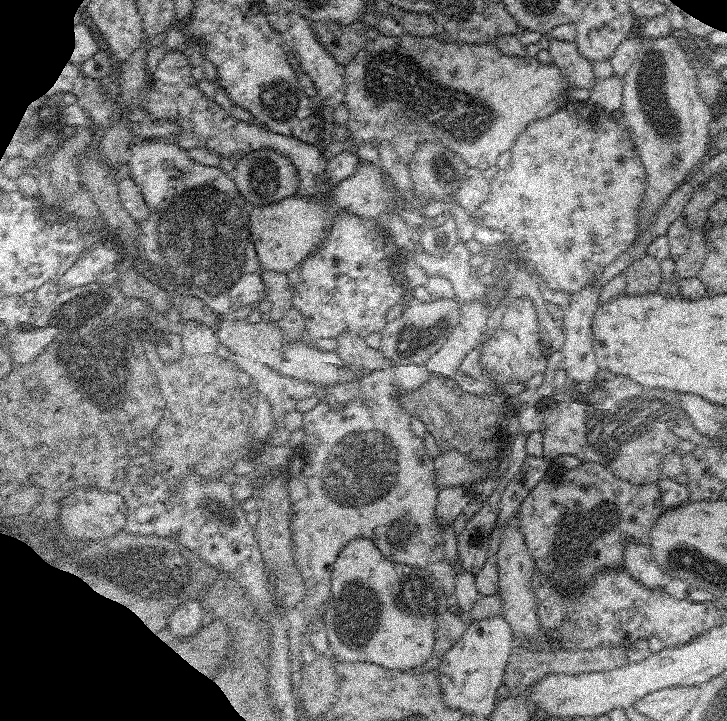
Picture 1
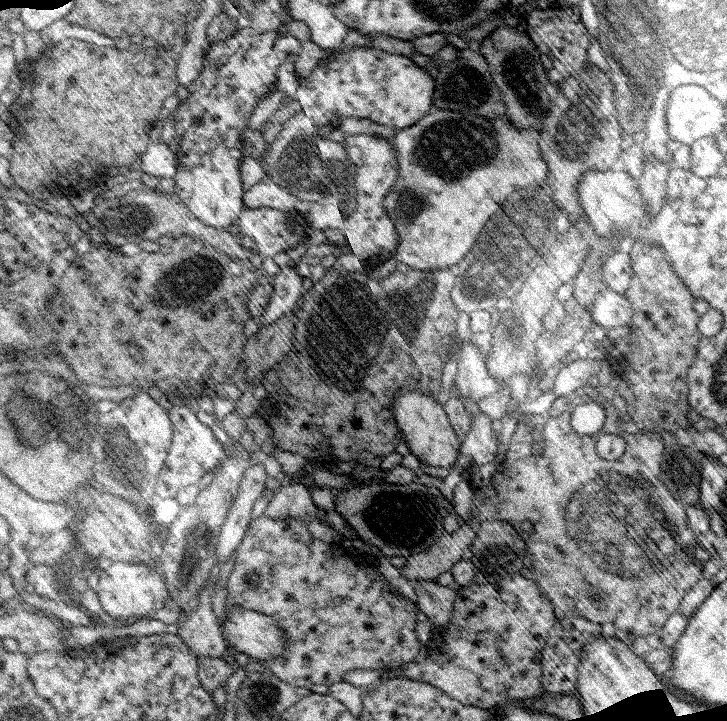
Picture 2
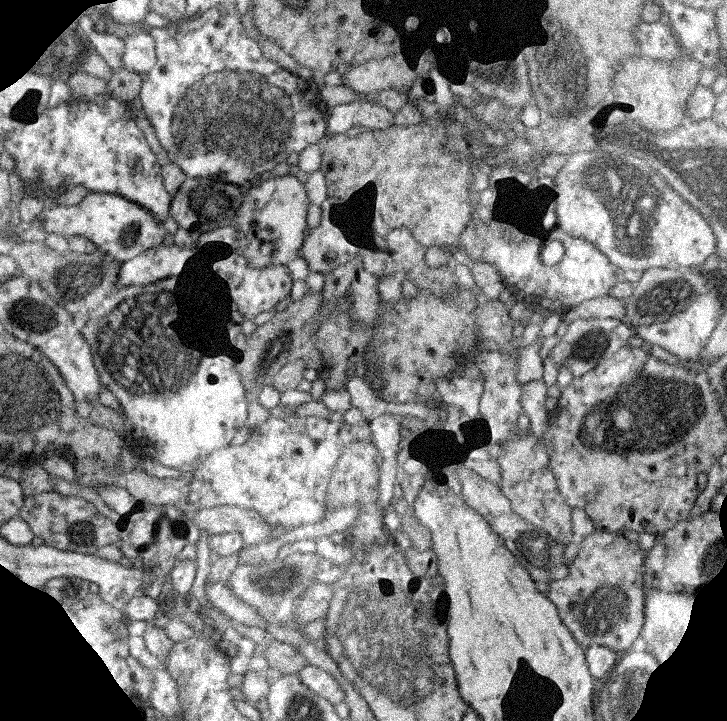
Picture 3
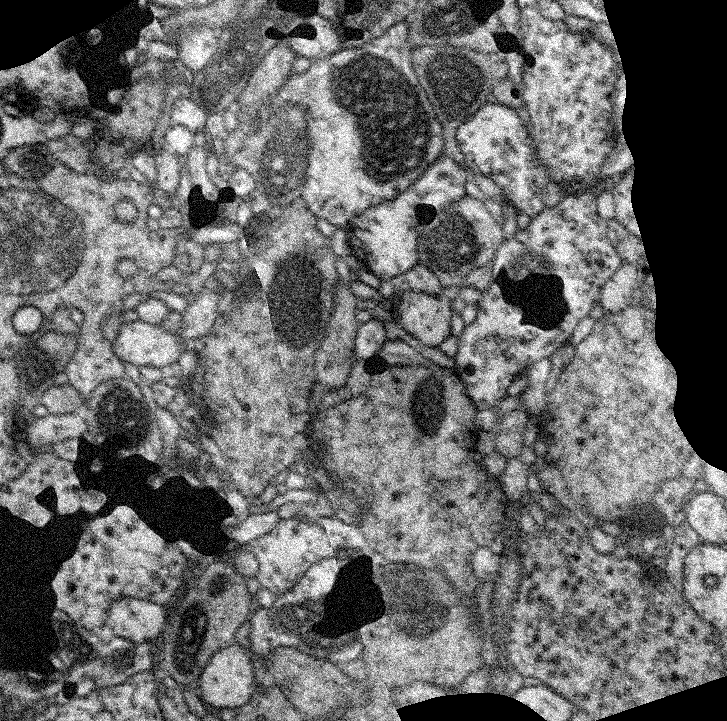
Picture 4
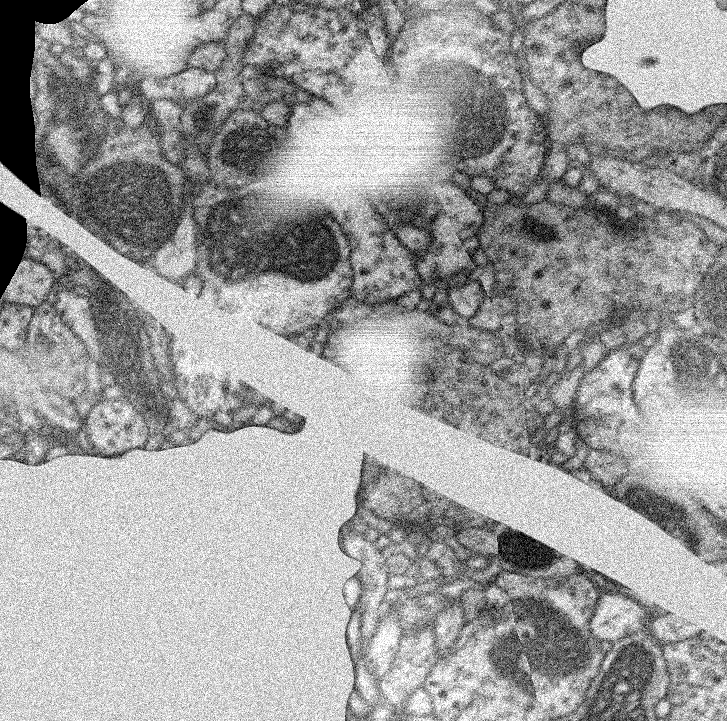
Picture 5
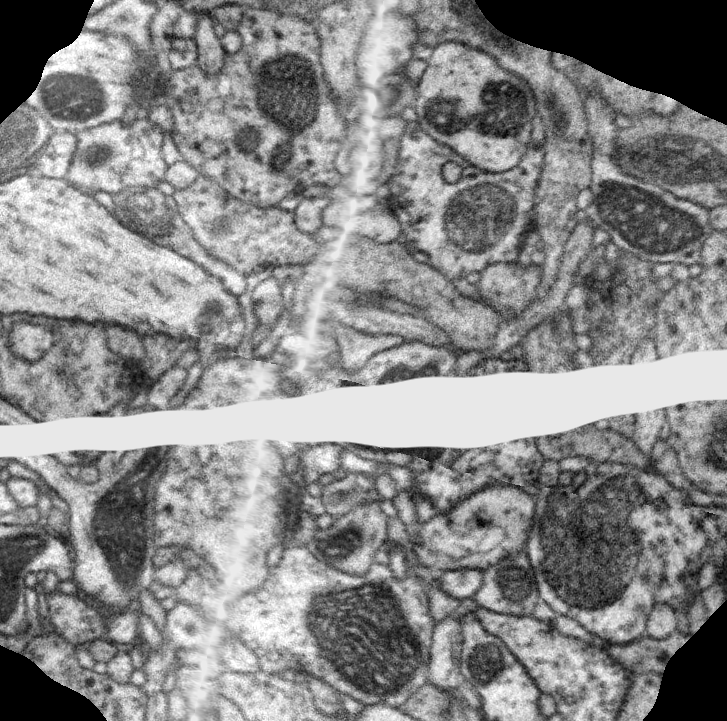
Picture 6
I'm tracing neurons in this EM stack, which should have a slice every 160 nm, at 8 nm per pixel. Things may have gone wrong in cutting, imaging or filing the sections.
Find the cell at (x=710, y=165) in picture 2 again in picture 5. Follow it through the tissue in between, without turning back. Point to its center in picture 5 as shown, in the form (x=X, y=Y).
(x=11, y=322)

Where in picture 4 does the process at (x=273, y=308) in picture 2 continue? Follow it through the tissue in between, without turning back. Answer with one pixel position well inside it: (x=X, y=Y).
(x=371, y=335)

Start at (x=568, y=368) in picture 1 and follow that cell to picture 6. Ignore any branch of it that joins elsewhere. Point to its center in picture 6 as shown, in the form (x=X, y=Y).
(x=266, y=298)

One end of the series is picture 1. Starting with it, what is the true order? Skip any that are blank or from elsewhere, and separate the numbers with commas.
1, 6, 3, 5, 4, 2

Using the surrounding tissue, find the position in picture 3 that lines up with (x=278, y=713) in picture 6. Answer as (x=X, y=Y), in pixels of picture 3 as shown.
(x=83, y=452)

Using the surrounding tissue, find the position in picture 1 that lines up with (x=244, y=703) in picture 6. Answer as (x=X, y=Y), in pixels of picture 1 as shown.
(x=510, y=13)

